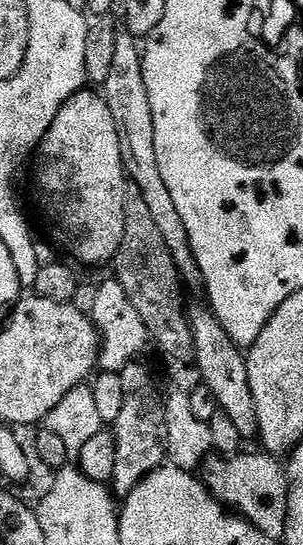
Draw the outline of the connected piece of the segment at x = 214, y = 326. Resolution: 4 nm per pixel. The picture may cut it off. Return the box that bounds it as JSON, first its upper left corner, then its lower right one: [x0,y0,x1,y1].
[187,305,258,439]

